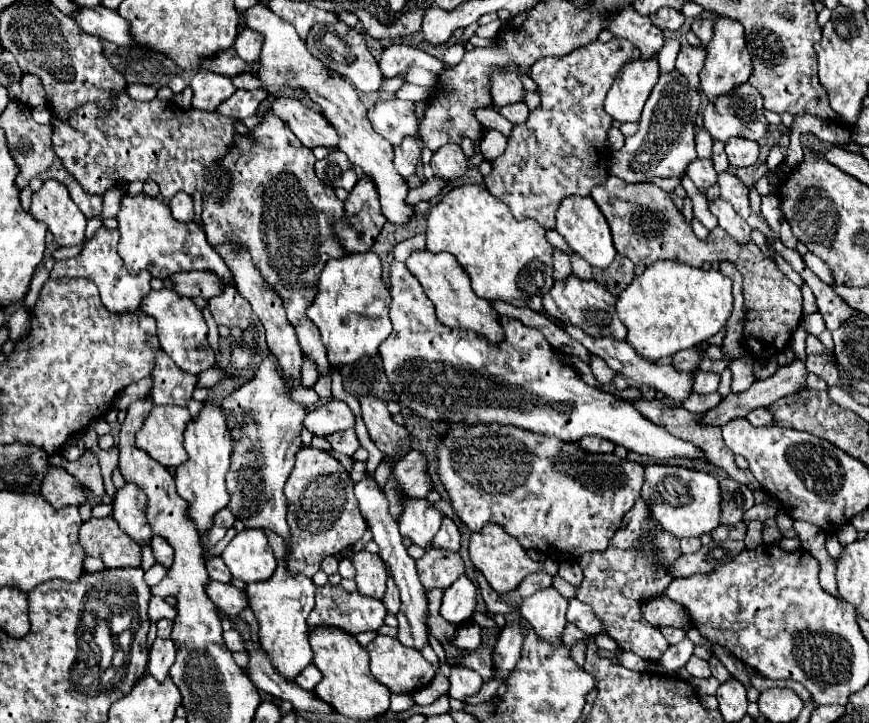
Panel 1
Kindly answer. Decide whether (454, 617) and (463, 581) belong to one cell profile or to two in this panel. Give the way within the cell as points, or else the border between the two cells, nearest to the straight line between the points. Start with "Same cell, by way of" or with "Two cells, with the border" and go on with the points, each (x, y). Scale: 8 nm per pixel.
Same cell, by way of (460, 612)

